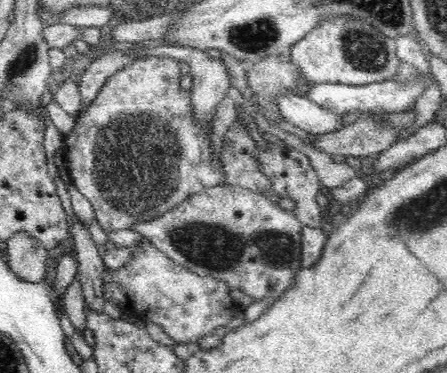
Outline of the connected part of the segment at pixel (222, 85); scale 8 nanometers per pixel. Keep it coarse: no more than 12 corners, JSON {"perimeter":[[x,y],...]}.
{"perimeter":[[189,46],[135,51],[139,58],[172,57],[191,67],[190,113],[210,127],[231,87],[221,60]]}

